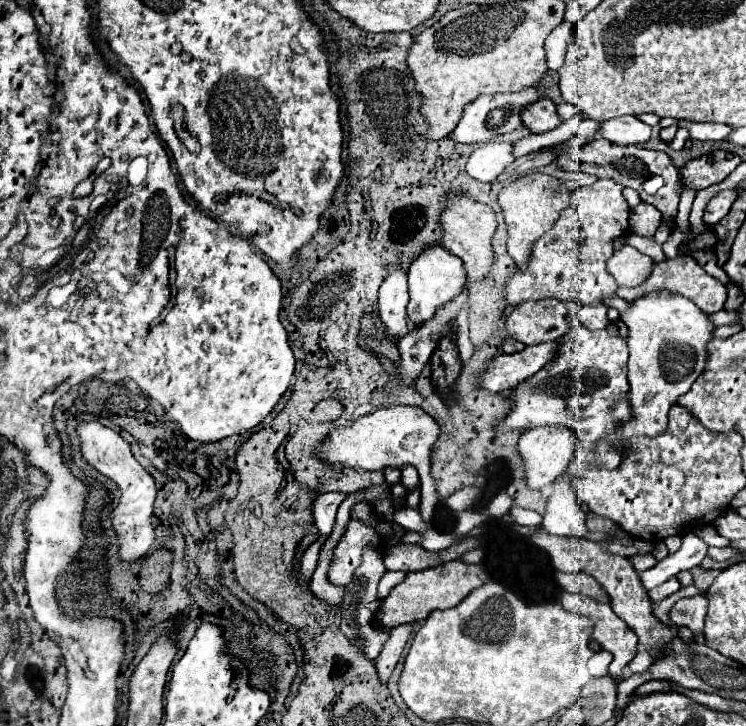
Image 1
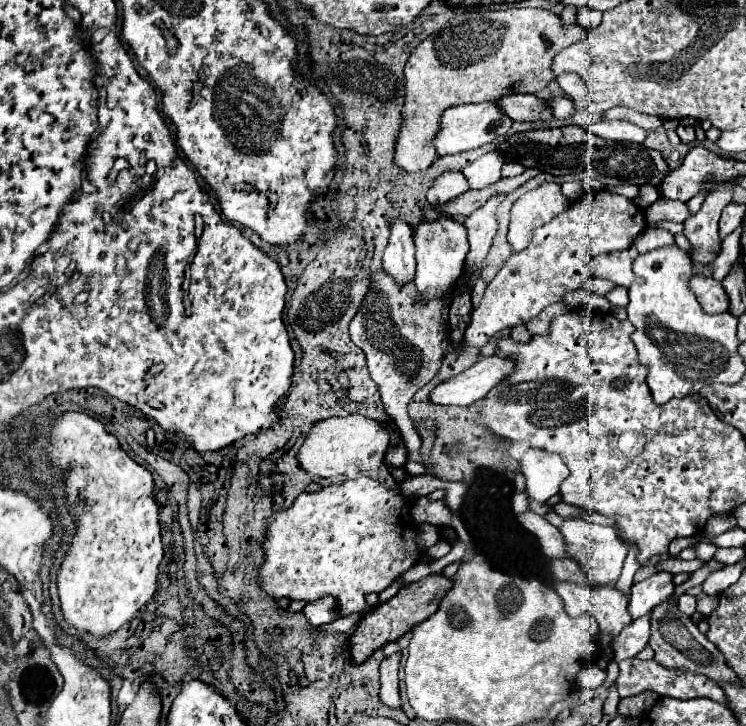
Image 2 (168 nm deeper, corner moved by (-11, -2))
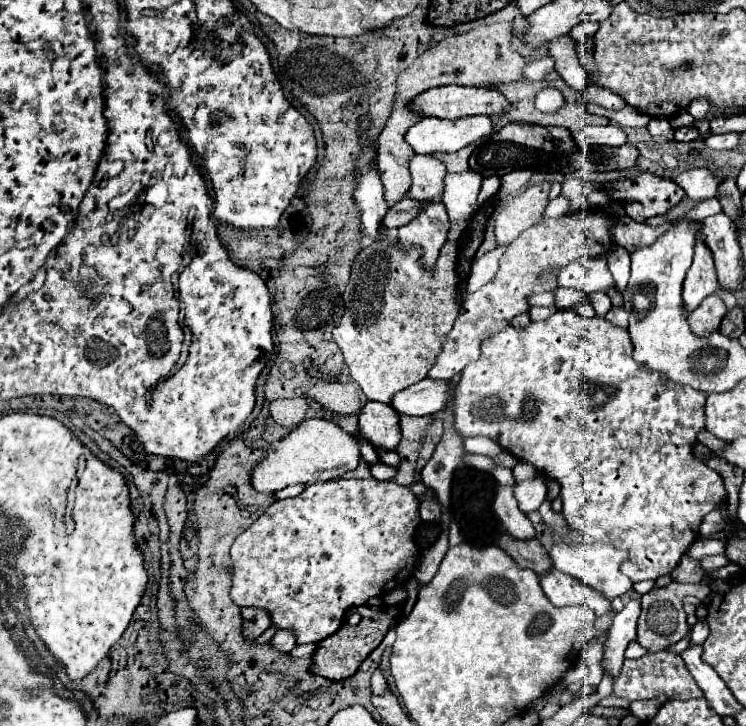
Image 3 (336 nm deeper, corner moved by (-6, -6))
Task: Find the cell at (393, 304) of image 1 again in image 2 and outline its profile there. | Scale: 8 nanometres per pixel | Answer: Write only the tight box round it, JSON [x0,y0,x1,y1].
[382,218,416,284]

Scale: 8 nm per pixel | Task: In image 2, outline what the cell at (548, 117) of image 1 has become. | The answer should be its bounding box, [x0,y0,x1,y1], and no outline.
[496,94,552,120]

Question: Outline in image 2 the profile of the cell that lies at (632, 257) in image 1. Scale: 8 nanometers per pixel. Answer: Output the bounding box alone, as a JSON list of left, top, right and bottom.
[590,246,638,286]

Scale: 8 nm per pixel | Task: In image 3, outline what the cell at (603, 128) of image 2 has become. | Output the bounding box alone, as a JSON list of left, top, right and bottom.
[575,124,627,148]

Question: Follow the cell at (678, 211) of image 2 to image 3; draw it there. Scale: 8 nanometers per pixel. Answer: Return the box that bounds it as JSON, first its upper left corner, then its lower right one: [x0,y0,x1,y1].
[685,198,721,220]

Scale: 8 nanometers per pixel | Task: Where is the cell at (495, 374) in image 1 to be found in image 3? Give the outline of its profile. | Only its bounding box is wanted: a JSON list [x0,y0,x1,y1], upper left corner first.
[393,378,455,416]

